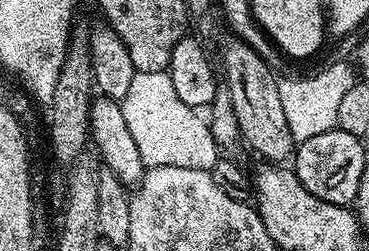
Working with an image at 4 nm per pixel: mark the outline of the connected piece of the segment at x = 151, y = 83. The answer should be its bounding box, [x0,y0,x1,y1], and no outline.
[119,71,219,171]

